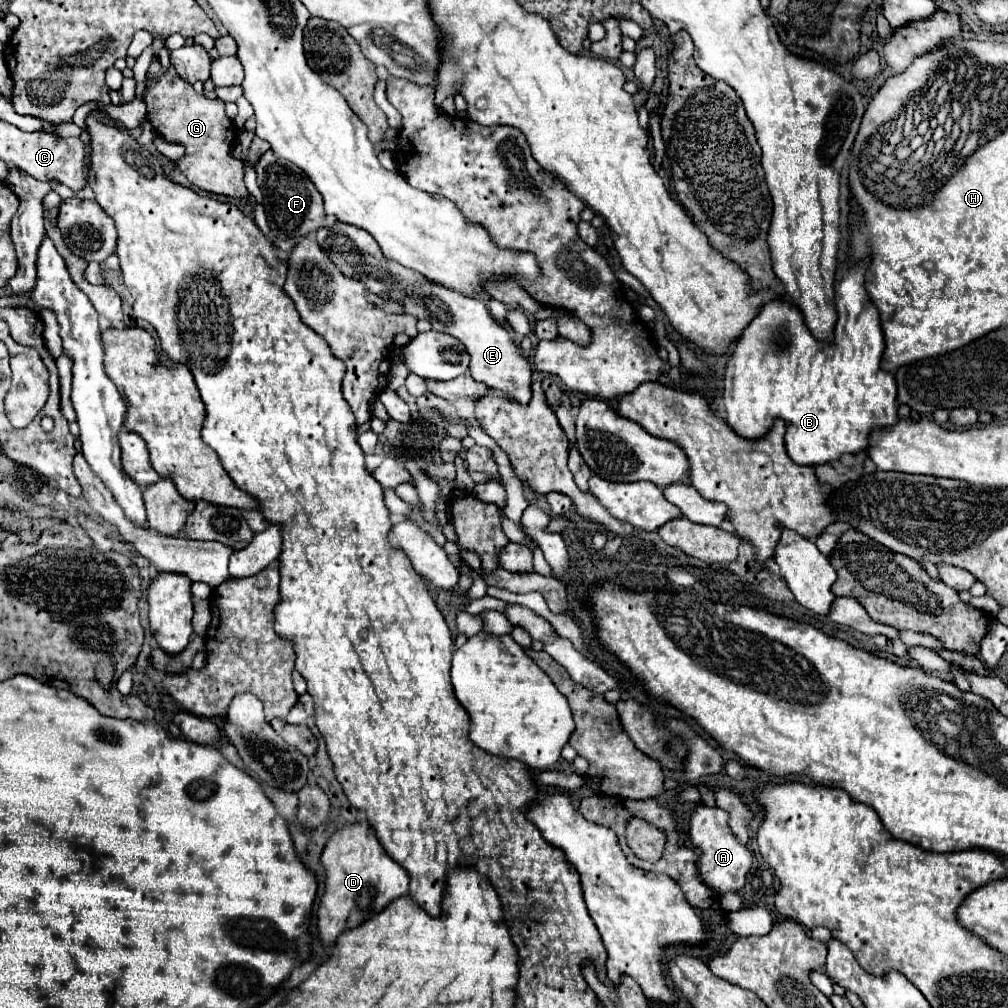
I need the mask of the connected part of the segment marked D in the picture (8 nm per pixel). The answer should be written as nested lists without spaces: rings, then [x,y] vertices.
[[[367,820],[347,824],[333,832],[321,854],[321,862],[327,872],[325,892],[317,910],[317,928],[323,944],[333,944],[345,930],[363,924],[367,918],[381,912],[391,900],[409,894],[407,870],[387,856]]]

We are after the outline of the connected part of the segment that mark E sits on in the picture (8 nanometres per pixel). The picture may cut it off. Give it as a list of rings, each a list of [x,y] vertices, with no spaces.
[[[337,220],[333,226],[317,230],[317,242],[323,248],[323,252],[343,270],[343,274],[351,278],[359,278],[369,292],[377,296],[385,296],[389,300],[401,300],[407,314],[415,314],[417,318],[427,318],[431,320],[433,330],[459,338],[465,344],[467,352],[471,354],[469,372],[477,382],[483,382],[489,388],[503,392],[517,404],[529,404],[531,382],[533,382],[531,364],[523,356],[521,348],[513,342],[511,334],[491,318],[485,302],[431,284],[429,280],[415,274],[413,270],[407,270],[383,258],[375,238],[371,238],[369,232],[357,226],[343,224]]]

